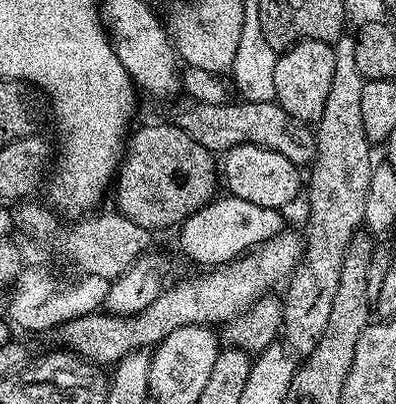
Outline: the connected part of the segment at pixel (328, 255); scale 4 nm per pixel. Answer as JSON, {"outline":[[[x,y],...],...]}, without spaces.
{"outline":[[[342,34],[333,44],[333,53],[335,54],[335,74],[331,77],[331,90],[327,94],[323,114],[315,122],[317,151],[311,164],[313,173],[307,176],[309,225],[306,226],[305,232],[303,231],[303,255],[301,263],[297,265],[296,271],[293,272],[284,289],[286,292],[285,296],[283,295],[281,309],[284,343],[301,358],[308,356],[311,350],[315,350],[317,340],[323,338],[323,330],[327,330],[327,318],[331,315],[331,305],[335,303],[339,274],[343,271],[343,254],[347,254],[347,246],[351,246],[355,233],[364,225],[369,179],[375,167],[375,160],[369,157],[371,145],[363,130],[359,98],[363,95],[366,80],[359,74],[359,66],[355,66],[353,36]]]}

